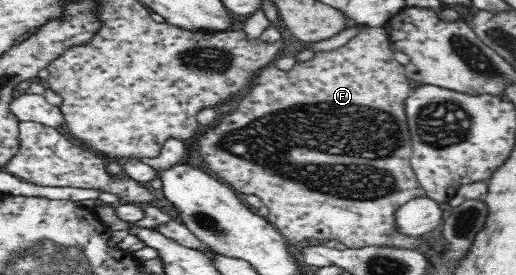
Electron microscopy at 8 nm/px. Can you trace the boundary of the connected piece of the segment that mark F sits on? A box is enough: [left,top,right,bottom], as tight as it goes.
[198,27,427,252]

